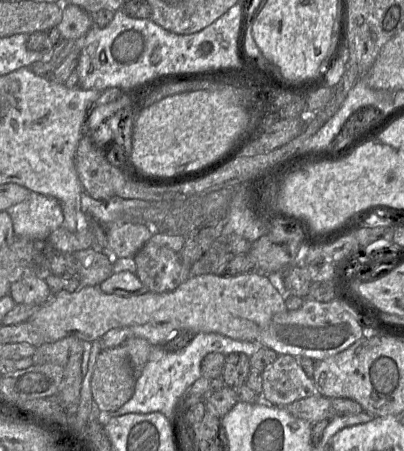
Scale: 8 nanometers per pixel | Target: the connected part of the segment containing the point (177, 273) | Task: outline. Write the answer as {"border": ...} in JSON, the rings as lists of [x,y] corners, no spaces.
{"border":[[[147,242],[133,257],[136,276],[153,293],[165,293],[176,289],[189,278],[189,268],[182,262],[180,254],[163,245]]]}

